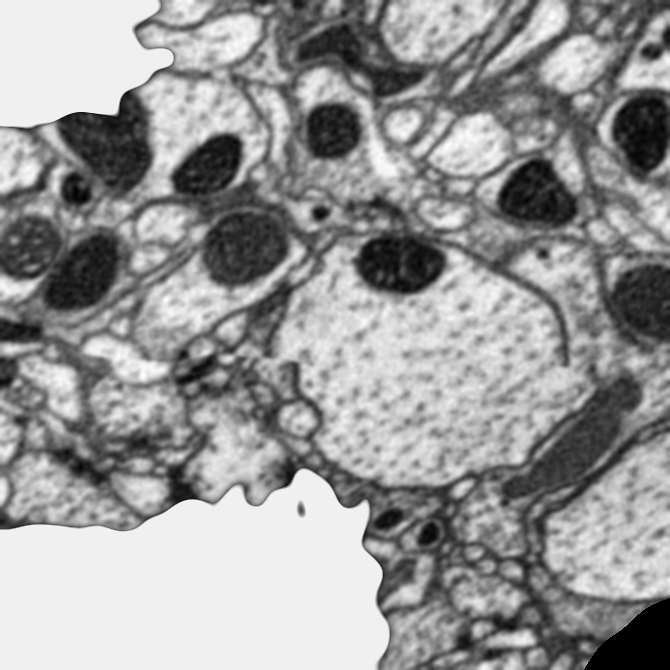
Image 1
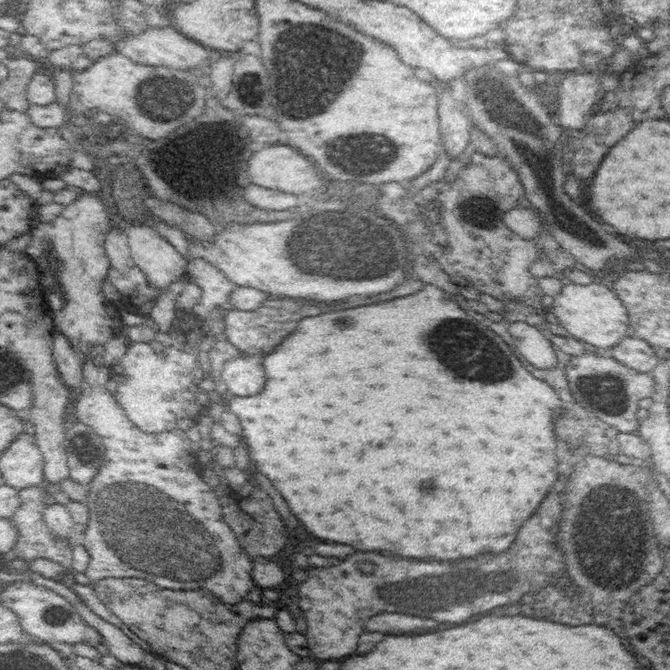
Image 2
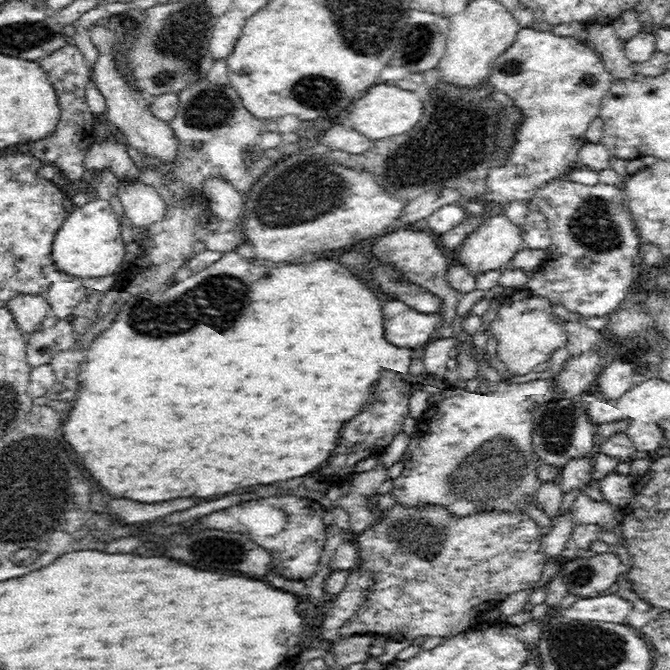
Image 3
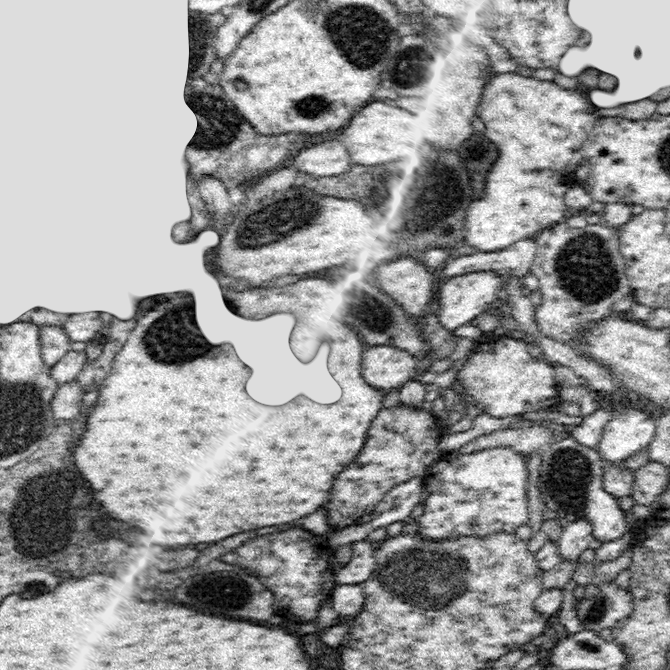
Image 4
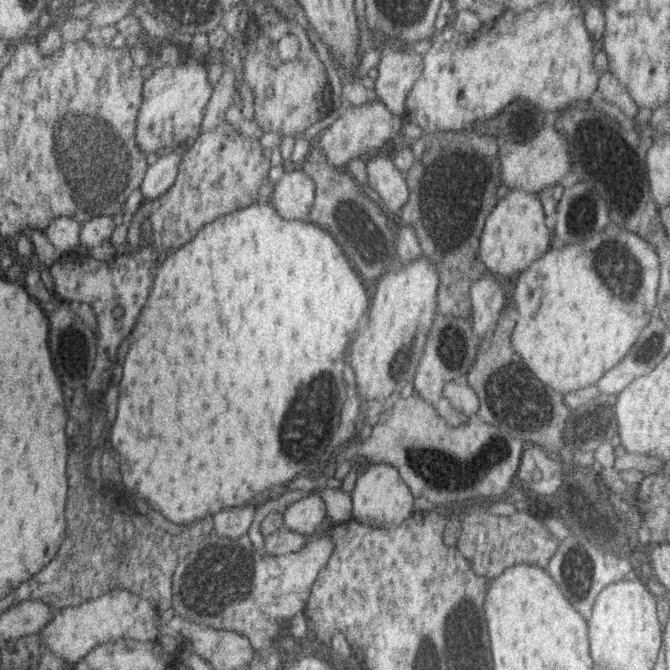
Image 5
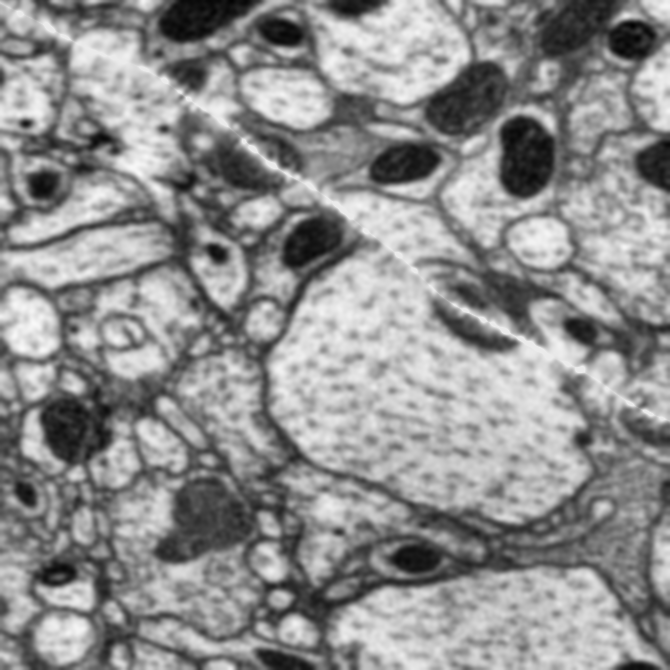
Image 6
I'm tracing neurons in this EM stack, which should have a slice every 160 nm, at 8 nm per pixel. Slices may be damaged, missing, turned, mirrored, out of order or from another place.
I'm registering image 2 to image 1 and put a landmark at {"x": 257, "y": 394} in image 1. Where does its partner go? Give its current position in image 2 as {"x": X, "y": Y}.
{"x": 221, "y": 340}

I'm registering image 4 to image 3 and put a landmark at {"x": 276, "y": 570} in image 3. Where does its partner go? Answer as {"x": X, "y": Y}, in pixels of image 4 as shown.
{"x": 280, "y": 615}

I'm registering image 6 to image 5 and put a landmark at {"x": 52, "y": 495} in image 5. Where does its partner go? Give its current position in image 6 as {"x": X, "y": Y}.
{"x": 551, "y": 577}

